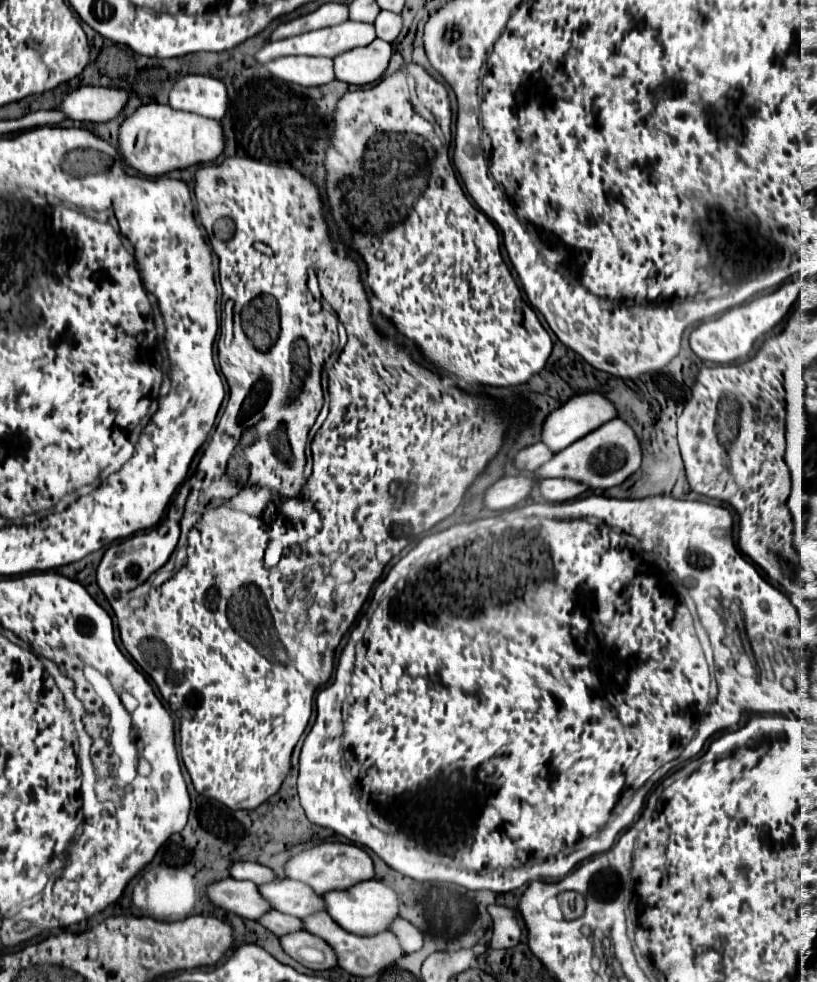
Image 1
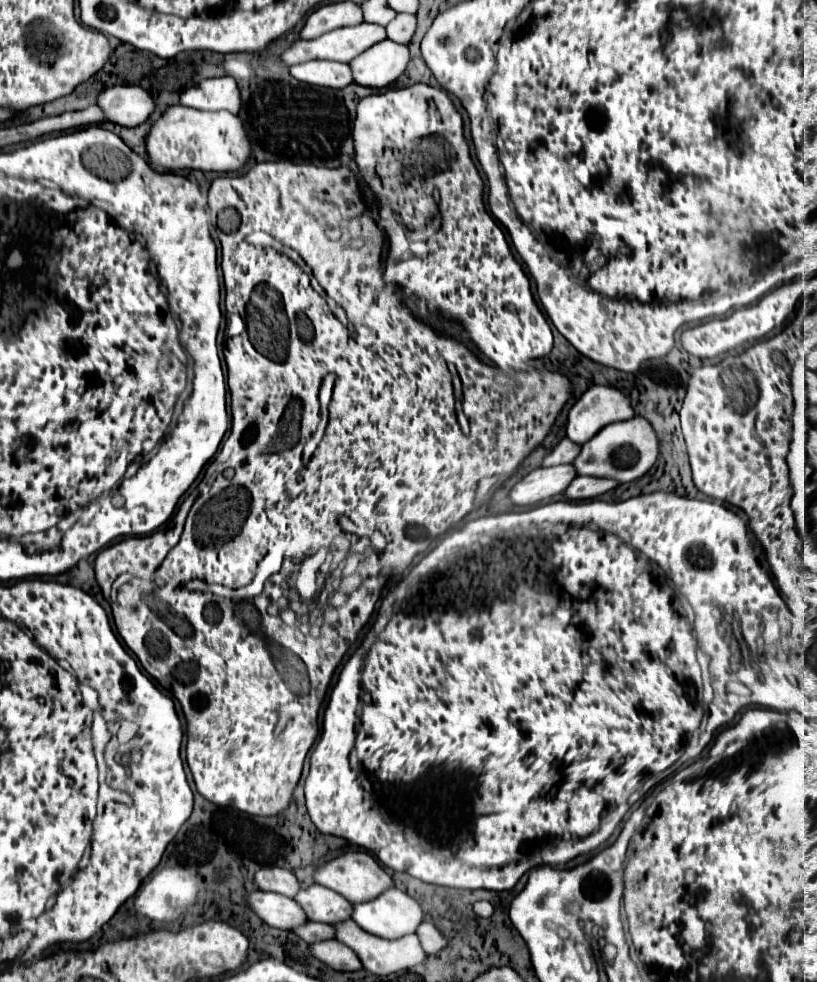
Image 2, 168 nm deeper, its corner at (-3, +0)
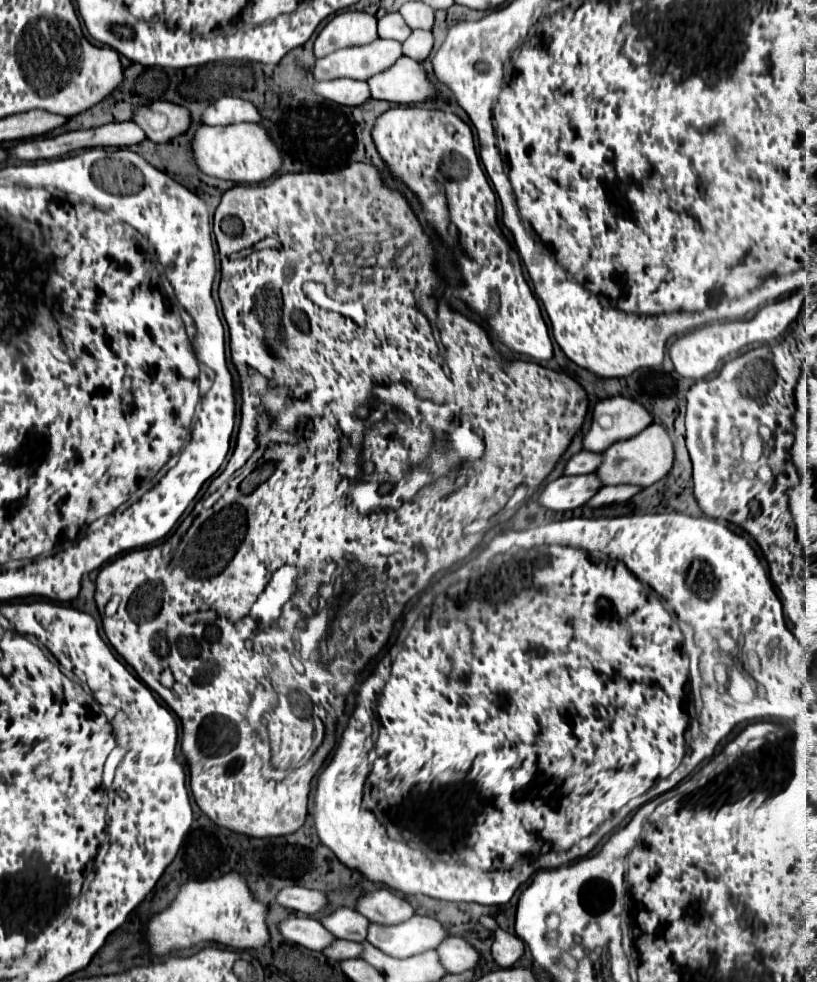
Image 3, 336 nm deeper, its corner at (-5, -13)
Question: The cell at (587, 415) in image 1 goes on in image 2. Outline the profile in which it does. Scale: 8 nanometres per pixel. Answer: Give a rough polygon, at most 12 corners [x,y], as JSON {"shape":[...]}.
{"shape":[[592,386],[570,408],[568,438],[586,444],[612,422],[630,420],[630,400]]}

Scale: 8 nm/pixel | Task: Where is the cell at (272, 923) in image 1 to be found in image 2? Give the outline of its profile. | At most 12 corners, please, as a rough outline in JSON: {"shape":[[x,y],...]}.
{"shape":[[306,922],[296,932],[308,944],[334,938],[330,924]]}

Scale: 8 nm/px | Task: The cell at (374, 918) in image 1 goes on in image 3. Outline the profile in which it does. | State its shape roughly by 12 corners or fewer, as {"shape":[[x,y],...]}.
{"shape":[[436,919],[370,923],[366,939],[400,959],[434,949],[446,937]]}

